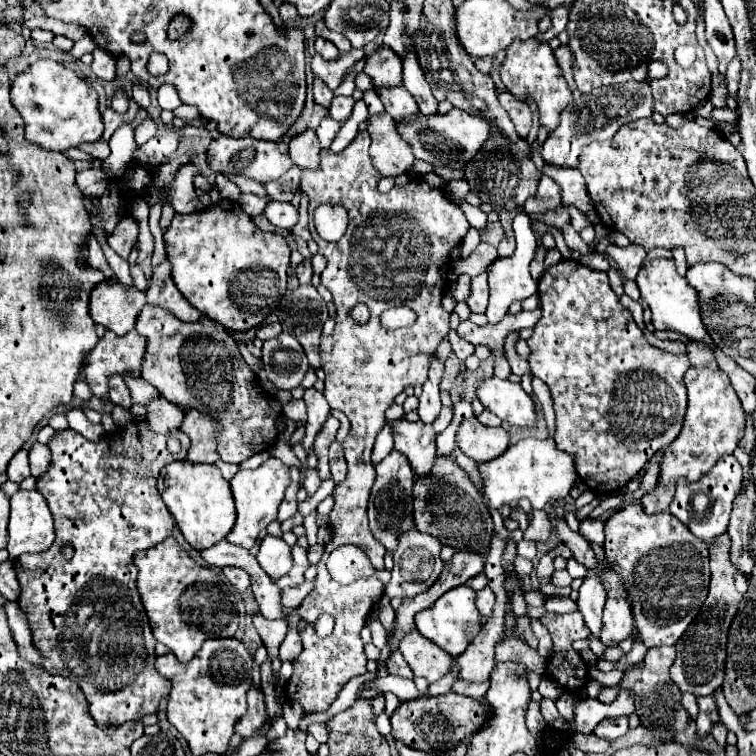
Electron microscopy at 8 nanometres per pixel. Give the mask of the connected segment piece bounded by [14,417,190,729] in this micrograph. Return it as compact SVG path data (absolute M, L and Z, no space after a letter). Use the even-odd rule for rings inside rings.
M132 417L118 433L104 435L100 441L88 441L72 429L56 431L48 447L52 451L52 463L38 479L36 489L44 495L54 515L56 541L46 553L28 553L14 561L22 589L18 605L30 621L34 647L42 653L42 667L48 673L70 677L78 683L98 727L118 727L126 721L138 721L148 713L156 713L160 701L170 693L170 679L162 677L154 667L156 639L136 587L138 567L134 565L134 553L150 549L172 535L174 521L162 503L156 481L164 465L186 459L190 439L180 429L168 435L152 433L148 419ZM168 437L176 437L182 443L178 455L166 449ZM64 545L72 545L72 559L62 555Z

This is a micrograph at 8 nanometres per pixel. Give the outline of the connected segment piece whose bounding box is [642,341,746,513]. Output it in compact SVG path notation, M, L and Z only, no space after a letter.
M688 341L686 351L690 357L690 369L684 375L684 383L688 389L688 409L686 419L680 435L674 443L664 451L660 463L660 483L650 495L642 497L642 507L646 513L660 513L668 511L670 499L674 495L674 485L680 477L688 481L698 481L704 477L722 455L734 453L738 441L744 437L744 423L746 413L742 403L728 379L728 375L718 367L714 353L702 341Z

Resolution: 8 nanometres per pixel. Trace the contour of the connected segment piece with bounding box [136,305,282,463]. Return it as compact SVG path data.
M144 305L136 321L136 331L148 337L142 377L150 381L164 399L222 419L224 435L218 441L222 461L240 463L276 443L278 431L274 419L282 417L282 407L274 397L264 395L258 377L242 359L238 343L220 323L204 317L188 325L162 307Z

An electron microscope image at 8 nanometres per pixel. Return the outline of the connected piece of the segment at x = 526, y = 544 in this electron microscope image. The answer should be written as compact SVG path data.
M522 539L516 549L518 549L518 555L522 555L522 557L526 557L526 559L530 559L530 561L536 557L536 543L533 541Z

